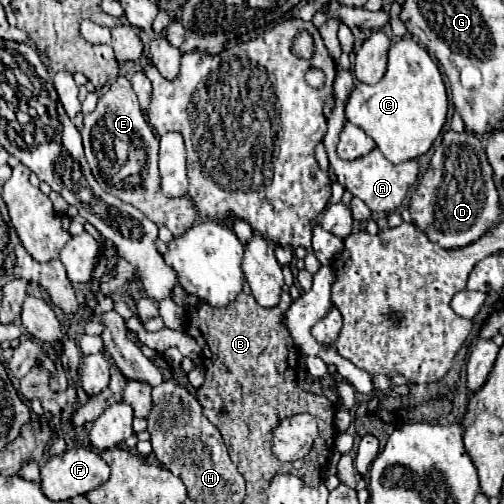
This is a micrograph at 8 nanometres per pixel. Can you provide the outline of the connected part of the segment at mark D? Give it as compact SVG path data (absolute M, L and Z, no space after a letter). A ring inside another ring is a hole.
M449 130L441 146L435 148L431 166L409 206L413 224L427 234L427 238L443 248L461 248L483 236L499 218L499 196L493 184L493 170L475 134L455 134Z

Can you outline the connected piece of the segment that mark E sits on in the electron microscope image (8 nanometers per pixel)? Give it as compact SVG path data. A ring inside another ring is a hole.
M119 76L109 86L109 90L99 98L97 108L85 116L81 138L91 172L105 192L121 198L123 202L133 204L155 224L165 224L173 236L179 236L193 226L197 218L197 210L191 198L189 196L167 198L159 188L159 170L157 170L159 140L153 134L153 128L139 106L131 82L125 76ZM129 156L135 156L137 160L135 164L123 170Z

